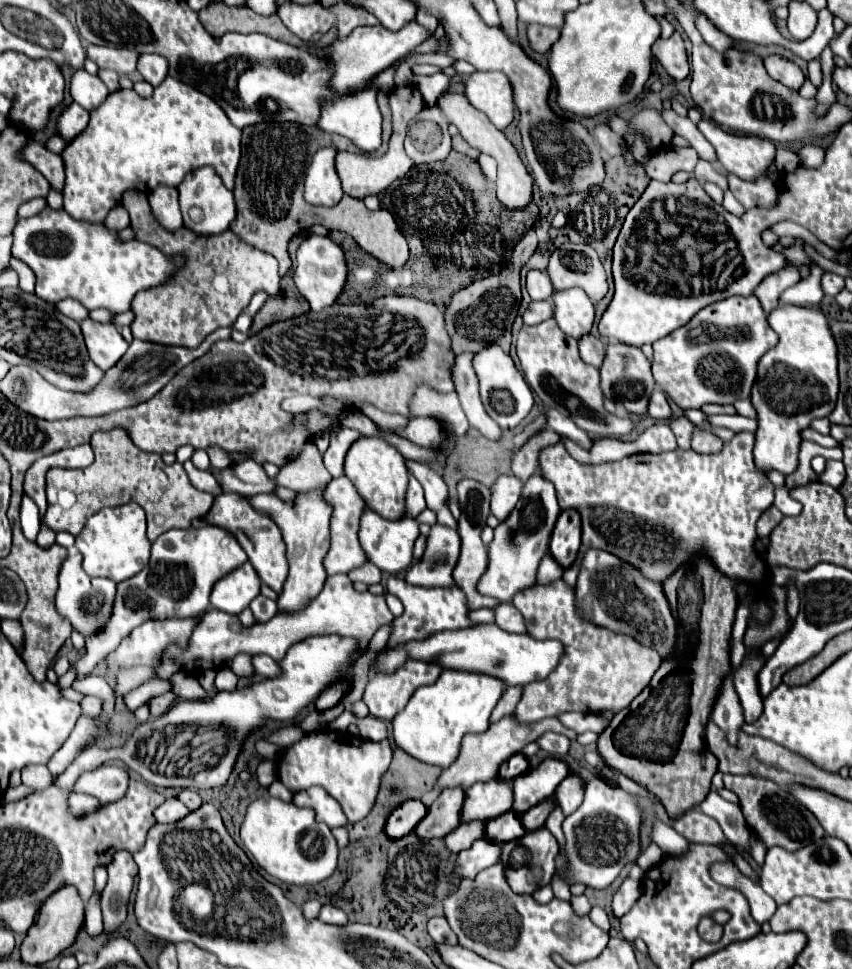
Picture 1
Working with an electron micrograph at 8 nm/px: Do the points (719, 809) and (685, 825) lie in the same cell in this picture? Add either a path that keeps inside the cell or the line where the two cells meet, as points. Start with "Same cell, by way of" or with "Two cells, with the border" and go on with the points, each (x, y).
Two cells, with the border (699, 807), (705, 814), (712, 816), (719, 822), (719, 826), (721, 826), (727, 841)

